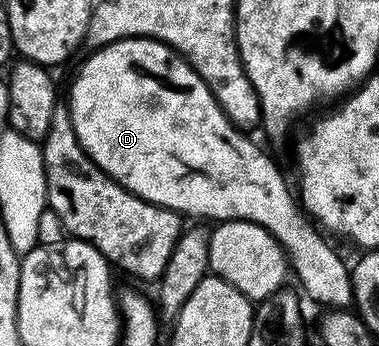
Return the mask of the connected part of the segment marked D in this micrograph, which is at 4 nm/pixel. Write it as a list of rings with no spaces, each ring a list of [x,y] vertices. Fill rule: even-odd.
[[[137,38],[134,40],[119,40],[113,44],[108,44],[104,48],[95,49],[91,53],[92,57],[85,62],[80,68],[80,73],[72,80],[72,85],[68,88],[68,101],[66,107],[72,125],[74,126],[74,134],[78,138],[78,142],[84,148],[92,161],[96,163],[107,176],[113,178],[121,184],[127,192],[132,192],[135,196],[141,196],[142,199],[157,204],[163,208],[168,208],[171,212],[180,213],[181,217],[197,216],[200,220],[212,220],[211,222],[223,222],[226,220],[249,220],[251,224],[262,226],[279,242],[280,247],[284,250],[284,255],[290,265],[291,271],[296,272],[296,276],[300,279],[300,284],[304,287],[303,295],[313,300],[316,304],[325,304],[325,309],[347,309],[353,303],[352,298],[352,273],[349,265],[344,265],[344,260],[323,240],[321,229],[307,215],[306,217],[300,213],[300,208],[296,205],[296,200],[292,197],[292,192],[288,189],[288,184],[284,181],[284,176],[280,173],[280,168],[251,140],[251,135],[245,134],[241,129],[237,128],[228,115],[220,108],[220,103],[216,100],[214,92],[208,89],[208,84],[201,76],[188,65],[187,60],[180,55],[179,52],[169,48],[163,44],[161,40],[146,40]]]

